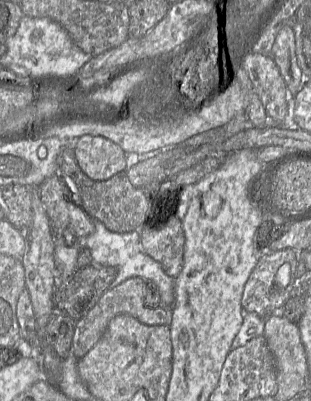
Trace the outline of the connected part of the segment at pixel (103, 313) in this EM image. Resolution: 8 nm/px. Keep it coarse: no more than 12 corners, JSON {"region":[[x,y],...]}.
{"region":[[142,277],[108,289],[75,322],[71,353],[78,360],[117,314],[167,325],[167,311],[145,306]]}

